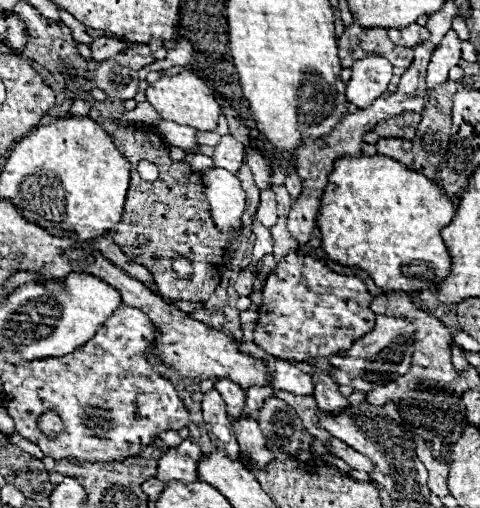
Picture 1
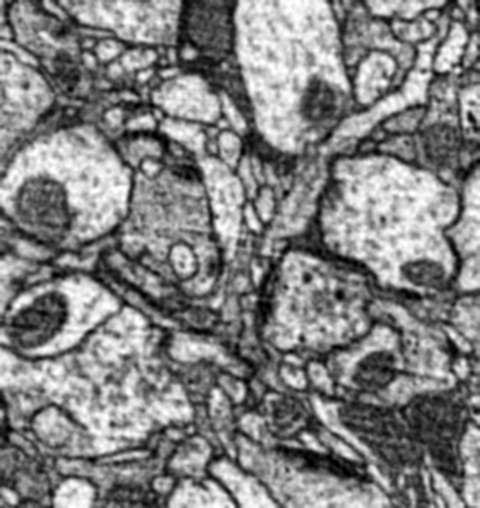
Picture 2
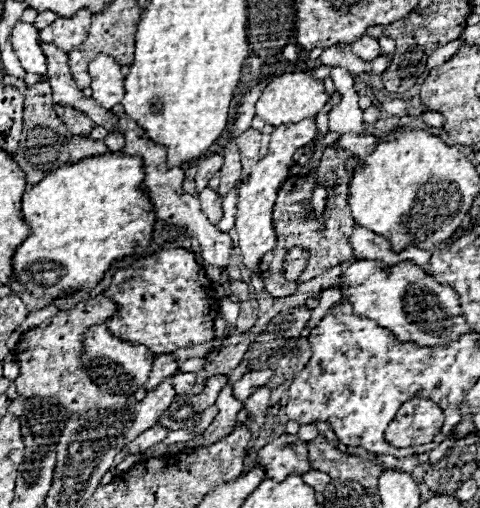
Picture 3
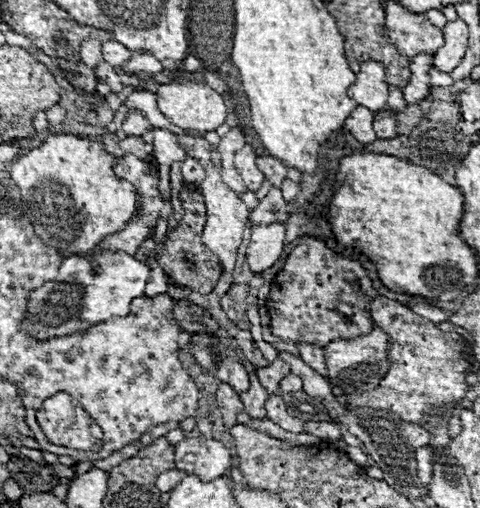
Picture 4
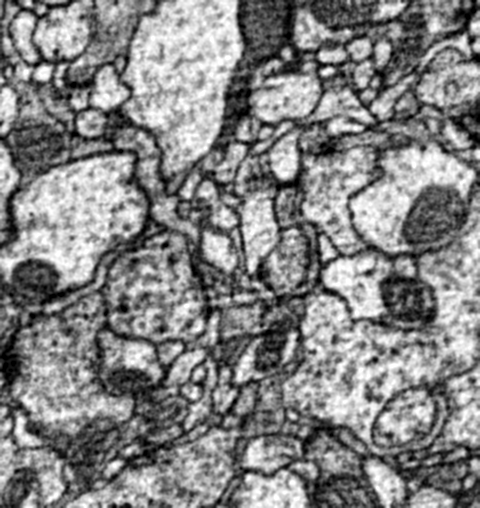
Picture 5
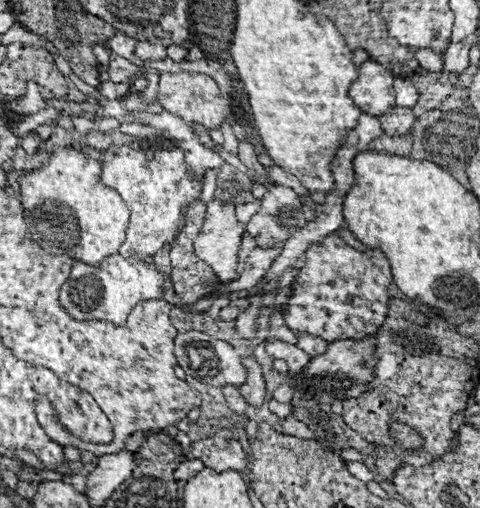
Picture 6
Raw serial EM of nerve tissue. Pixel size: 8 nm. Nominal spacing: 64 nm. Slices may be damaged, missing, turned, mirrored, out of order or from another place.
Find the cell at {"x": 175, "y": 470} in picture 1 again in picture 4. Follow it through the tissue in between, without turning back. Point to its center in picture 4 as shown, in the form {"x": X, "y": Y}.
{"x": 210, "y": 460}

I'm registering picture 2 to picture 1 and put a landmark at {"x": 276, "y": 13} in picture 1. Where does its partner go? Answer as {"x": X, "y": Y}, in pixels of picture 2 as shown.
{"x": 277, "y": 15}

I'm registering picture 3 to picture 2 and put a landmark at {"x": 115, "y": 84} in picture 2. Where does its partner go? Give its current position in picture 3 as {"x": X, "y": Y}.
{"x": 364, "y": 83}

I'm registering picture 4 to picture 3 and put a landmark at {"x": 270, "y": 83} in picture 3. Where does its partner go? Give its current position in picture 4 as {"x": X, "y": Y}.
{"x": 209, "y": 91}

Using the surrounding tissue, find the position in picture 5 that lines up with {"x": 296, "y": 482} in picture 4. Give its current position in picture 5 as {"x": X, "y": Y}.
{"x": 183, "y": 489}

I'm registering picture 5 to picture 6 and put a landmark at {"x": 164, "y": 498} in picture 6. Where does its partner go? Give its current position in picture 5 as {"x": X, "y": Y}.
{"x": 324, "y": 494}

